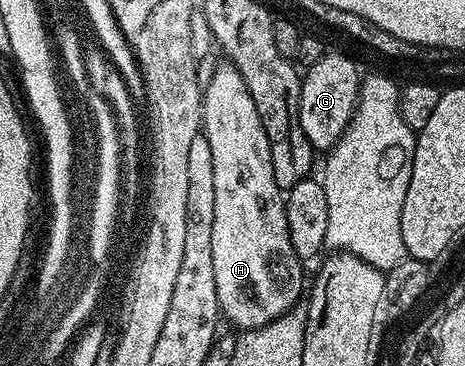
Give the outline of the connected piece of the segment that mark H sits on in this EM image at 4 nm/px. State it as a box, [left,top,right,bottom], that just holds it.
[201,63,307,331]

